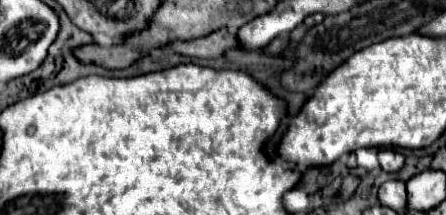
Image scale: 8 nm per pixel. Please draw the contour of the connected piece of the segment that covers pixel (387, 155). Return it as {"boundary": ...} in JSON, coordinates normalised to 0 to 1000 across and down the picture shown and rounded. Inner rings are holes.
{"boundary":[[[854,688],[850,698],[850,763],[863,800],[890,800],[904,781],[904,753],[908,753],[908,726],[890,698],[877,698],[877,688]]]}

